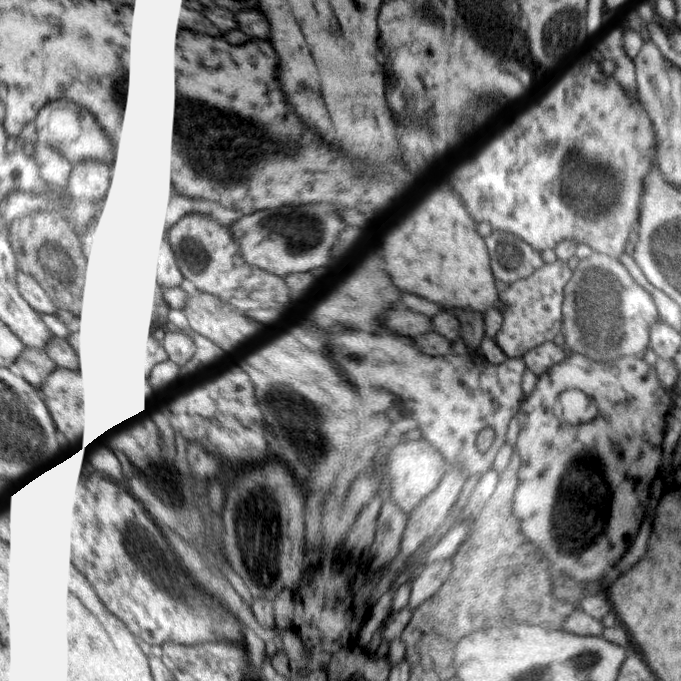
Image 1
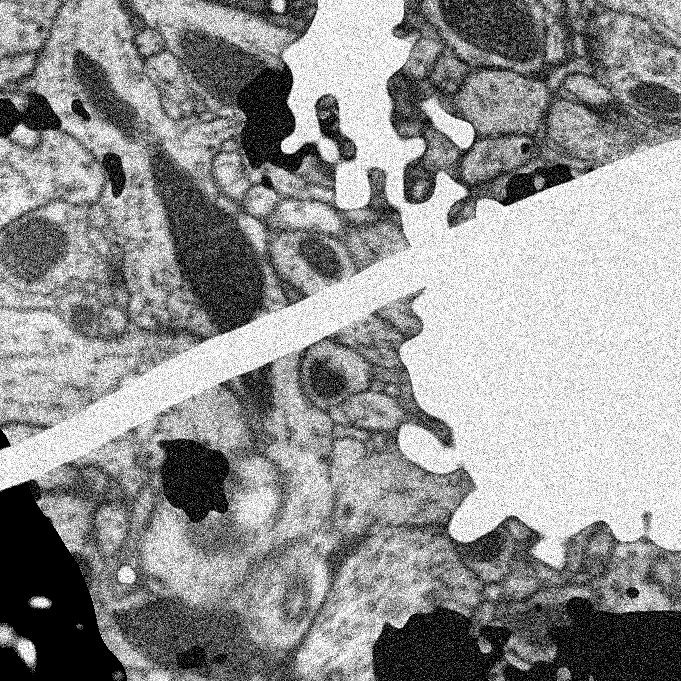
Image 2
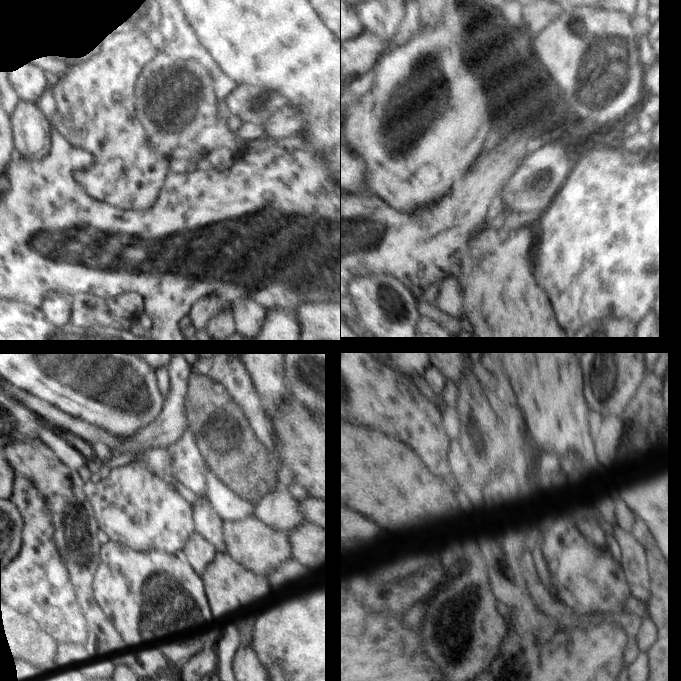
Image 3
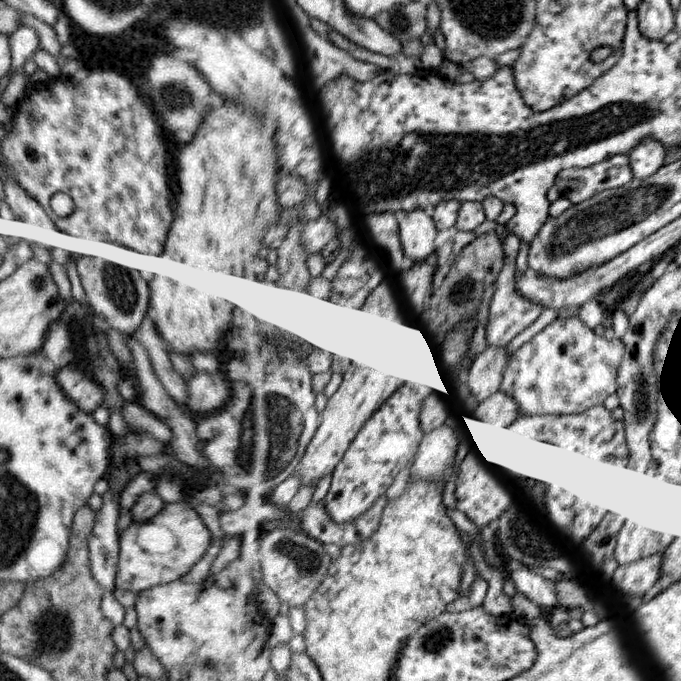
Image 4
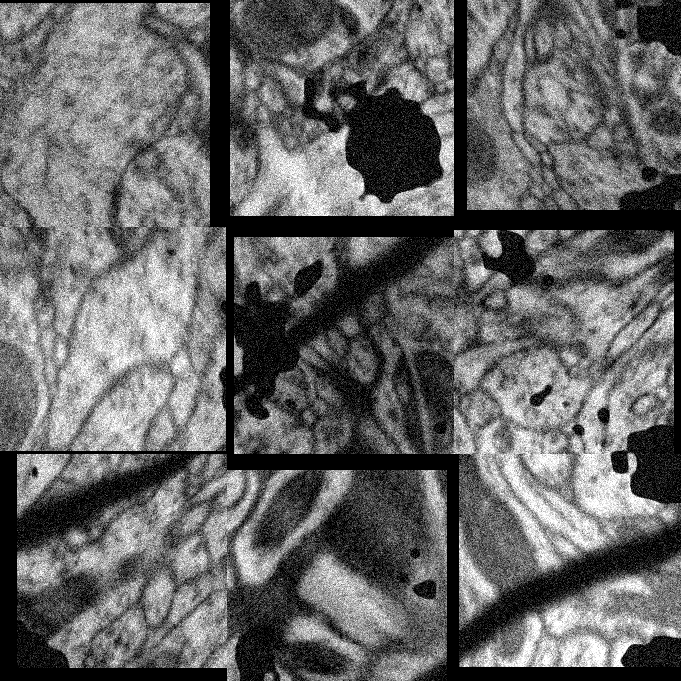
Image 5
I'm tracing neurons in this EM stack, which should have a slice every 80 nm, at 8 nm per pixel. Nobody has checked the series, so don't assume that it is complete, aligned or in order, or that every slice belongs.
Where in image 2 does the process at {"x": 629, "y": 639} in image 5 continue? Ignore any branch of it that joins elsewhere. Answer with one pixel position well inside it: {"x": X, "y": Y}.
{"x": 290, "y": 215}

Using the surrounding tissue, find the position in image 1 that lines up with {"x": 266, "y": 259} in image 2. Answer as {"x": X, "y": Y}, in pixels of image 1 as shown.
{"x": 211, "y": 199}

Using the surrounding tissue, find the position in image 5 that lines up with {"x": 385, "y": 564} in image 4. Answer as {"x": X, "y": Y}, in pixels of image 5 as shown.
{"x": 78, "y": 103}

